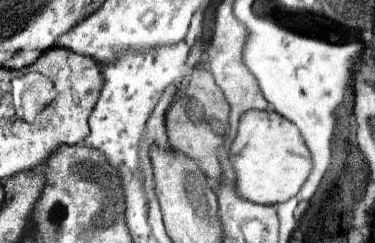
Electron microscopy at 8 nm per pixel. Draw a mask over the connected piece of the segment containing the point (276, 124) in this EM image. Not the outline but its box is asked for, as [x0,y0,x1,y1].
[229,110,311,204]

